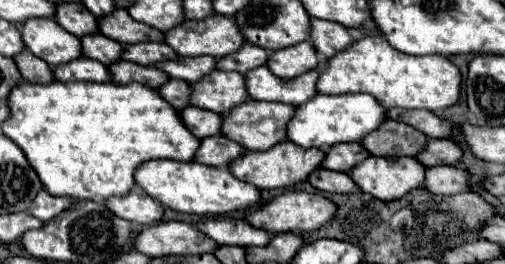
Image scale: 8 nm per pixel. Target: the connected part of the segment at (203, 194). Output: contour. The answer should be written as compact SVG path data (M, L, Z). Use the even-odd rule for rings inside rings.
M148 160L140 164L134 172L136 184L144 188L144 192L158 200L164 208L172 208L176 212L186 214L226 214L234 210L248 210L258 204L260 192L242 180L236 180L228 168L204 166L198 162L176 162L176 160Z

